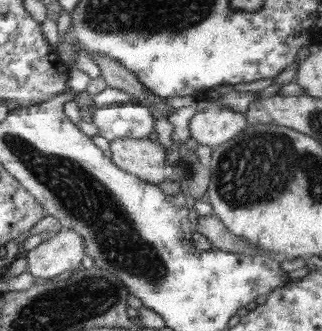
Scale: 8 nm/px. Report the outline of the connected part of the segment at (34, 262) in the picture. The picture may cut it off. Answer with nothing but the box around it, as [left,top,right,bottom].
[25,228,86,281]

